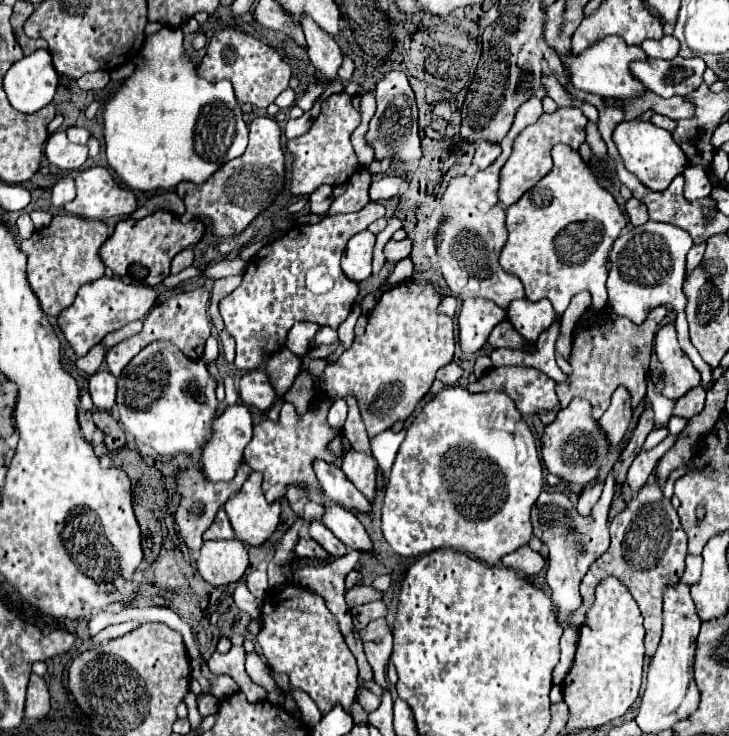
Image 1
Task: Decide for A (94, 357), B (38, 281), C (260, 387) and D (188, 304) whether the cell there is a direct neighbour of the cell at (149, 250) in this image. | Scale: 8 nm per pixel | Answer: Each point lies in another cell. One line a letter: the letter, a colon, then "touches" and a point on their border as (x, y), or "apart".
A: apart
B: touches (99, 250)
C: apart
D: apart

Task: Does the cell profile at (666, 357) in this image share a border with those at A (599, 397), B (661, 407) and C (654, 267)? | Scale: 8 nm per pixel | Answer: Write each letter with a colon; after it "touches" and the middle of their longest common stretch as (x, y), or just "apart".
A: touches (654, 338)
B: touches (666, 397)
C: touches (686, 354)

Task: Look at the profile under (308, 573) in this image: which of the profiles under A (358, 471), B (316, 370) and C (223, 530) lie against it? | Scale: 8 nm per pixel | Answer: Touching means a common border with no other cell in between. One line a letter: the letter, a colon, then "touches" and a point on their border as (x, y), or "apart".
A: apart
B: apart
C: apart

